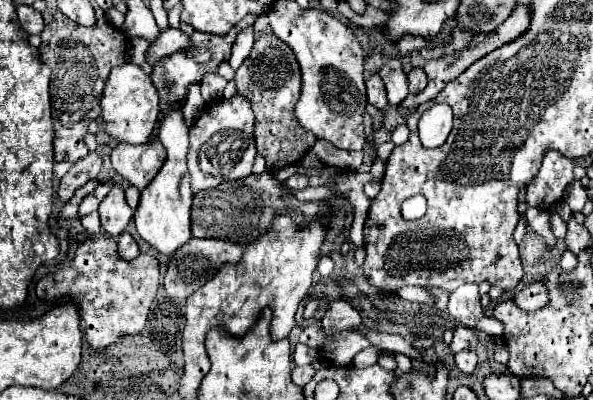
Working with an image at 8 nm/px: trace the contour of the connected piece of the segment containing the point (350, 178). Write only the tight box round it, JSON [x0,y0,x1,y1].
[294,159,384,247]

